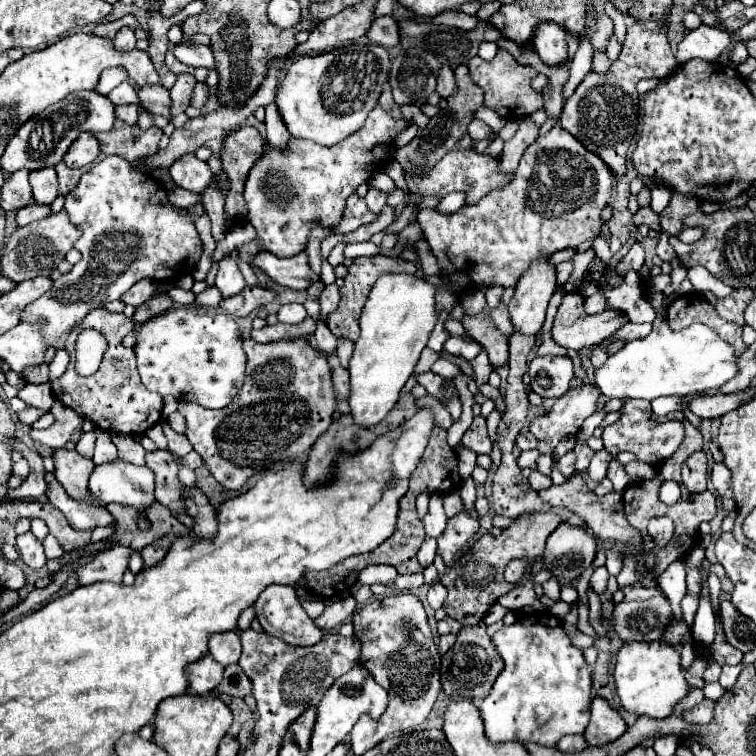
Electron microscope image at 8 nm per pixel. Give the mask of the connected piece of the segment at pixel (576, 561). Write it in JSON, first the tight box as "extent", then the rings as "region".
{"extent":[544,523,598,579],"region":[[[562,523],[546,541],[544,563],[548,563],[548,569],[556,577],[562,575],[564,579],[576,579],[592,565],[598,543],[598,537],[584,527]]]}

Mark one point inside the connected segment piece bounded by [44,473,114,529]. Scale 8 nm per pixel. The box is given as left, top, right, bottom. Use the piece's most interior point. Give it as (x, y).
(80, 515)

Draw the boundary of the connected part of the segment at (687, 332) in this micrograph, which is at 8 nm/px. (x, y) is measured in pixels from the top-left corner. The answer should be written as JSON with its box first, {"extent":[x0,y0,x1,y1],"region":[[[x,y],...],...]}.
{"extent":[594,312,738,399],"region":[[[658,312],[652,333],[644,339],[628,341],[620,351],[608,355],[604,365],[594,369],[594,385],[604,397],[656,399],[662,395],[694,395],[722,387],[738,373],[738,357],[708,325],[694,323],[682,331],[670,331],[663,312]]]}

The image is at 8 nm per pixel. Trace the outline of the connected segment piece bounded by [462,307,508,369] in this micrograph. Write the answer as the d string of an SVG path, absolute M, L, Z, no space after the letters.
M484 307L478 315L464 315L462 325L470 337L474 337L486 349L494 369L502 369L508 361L508 339L498 331L490 317L490 309Z

